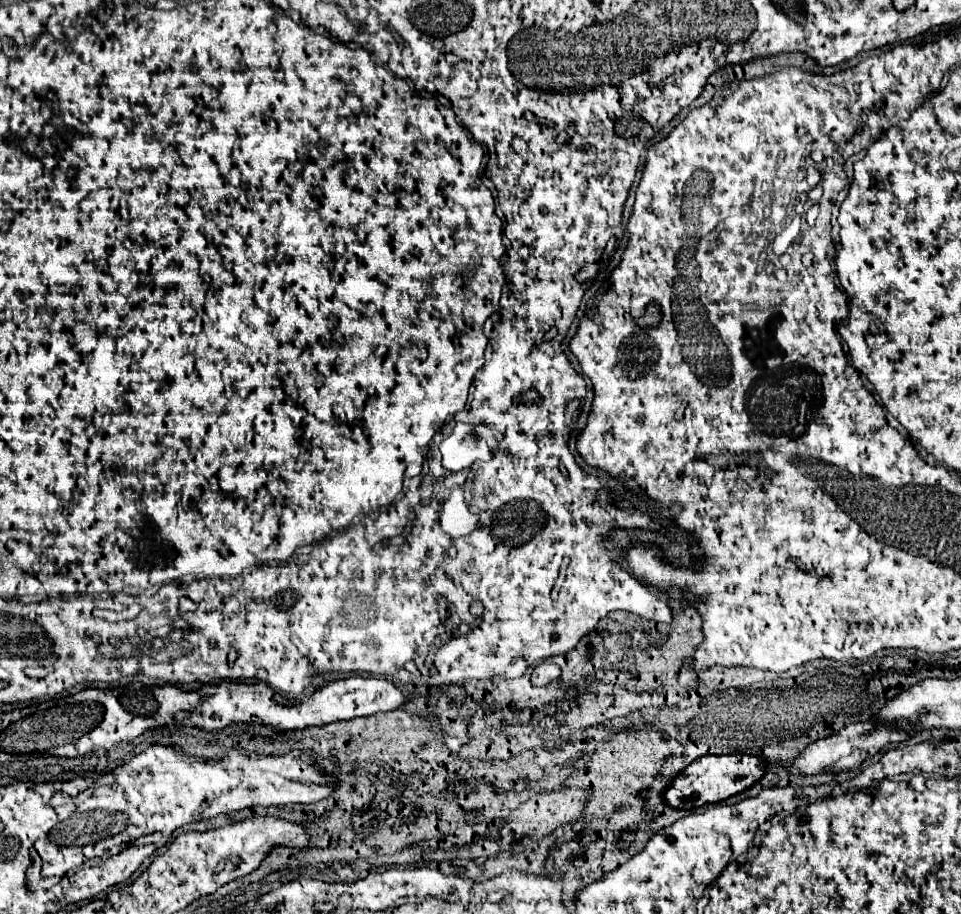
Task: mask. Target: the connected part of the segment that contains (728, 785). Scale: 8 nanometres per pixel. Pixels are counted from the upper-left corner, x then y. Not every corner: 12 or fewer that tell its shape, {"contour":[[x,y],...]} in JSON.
{"contour":[[705,755],[665,791],[667,805],[697,809],[753,787],[767,761]]}

